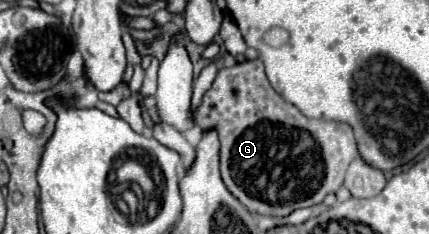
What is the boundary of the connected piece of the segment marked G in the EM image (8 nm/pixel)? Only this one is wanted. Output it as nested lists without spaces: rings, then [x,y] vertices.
[[[244,60],[242,64],[234,64],[232,68],[222,68],[212,84],[212,88],[204,94],[202,98],[202,104],[200,108],[196,110],[196,124],[202,128],[202,130],[208,130],[208,128],[216,128],[218,130],[218,136],[220,136],[220,172],[222,172],[222,180],[226,184],[226,188],[250,210],[250,212],[256,212],[256,214],[268,214],[268,216],[288,216],[292,210],[296,208],[304,208],[304,206],[314,206],[314,204],[322,204],[324,196],[328,192],[336,192],[344,180],[344,172],[348,168],[348,164],[356,158],[358,150],[356,150],[356,140],[354,140],[354,132],[348,124],[344,122],[330,122],[330,120],[322,120],[322,118],[308,118],[304,116],[294,104],[286,102],[268,82],[266,74],[264,74],[264,66],[260,64],[260,60]]]

